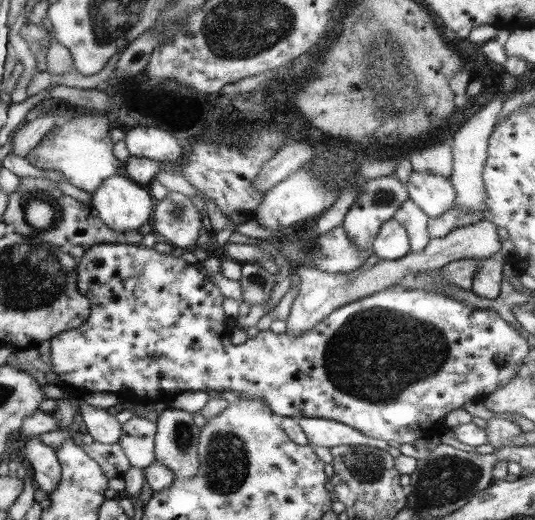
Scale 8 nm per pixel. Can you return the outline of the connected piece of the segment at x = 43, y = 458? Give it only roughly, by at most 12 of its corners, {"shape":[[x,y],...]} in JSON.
{"shape":[[38,435],[26,438],[23,456],[33,482],[53,492],[60,480],[54,450]]}

